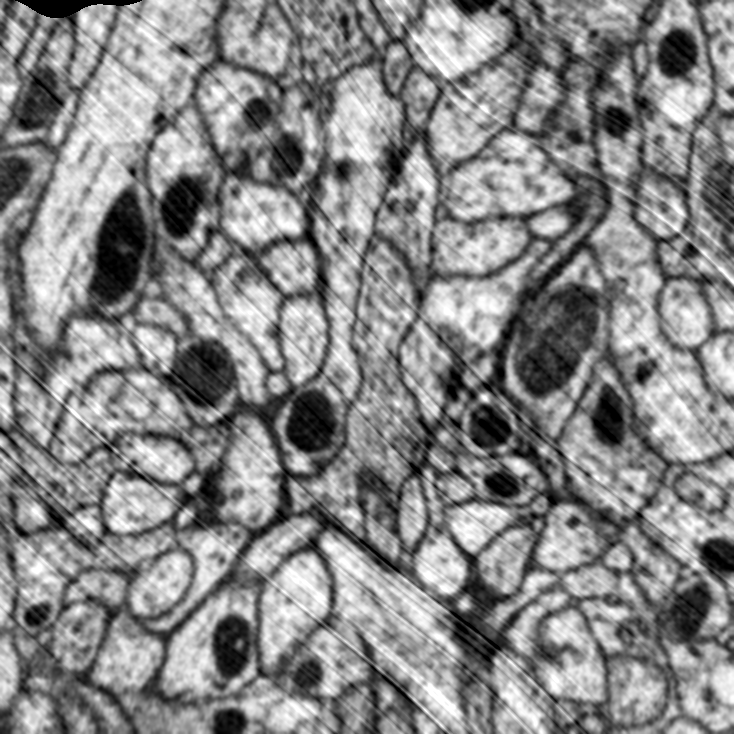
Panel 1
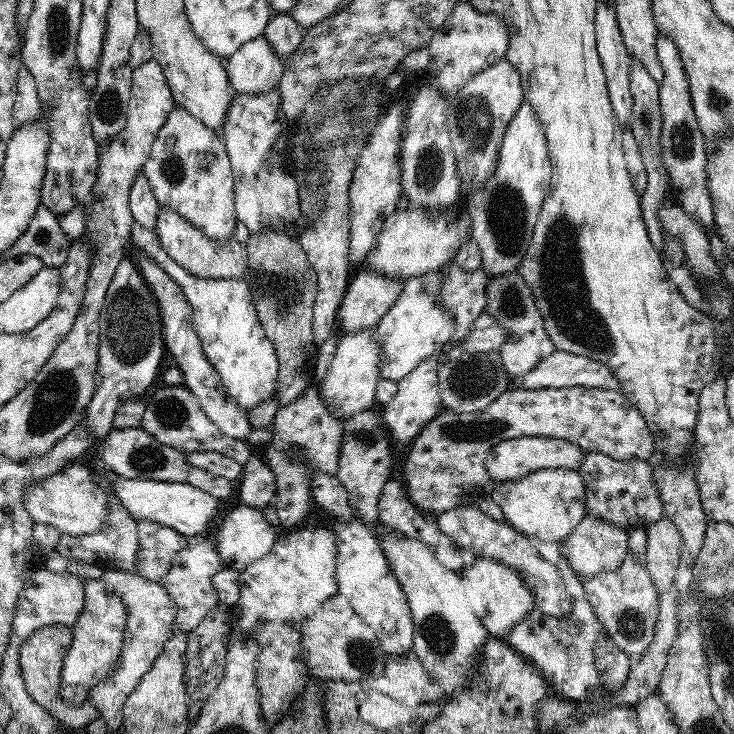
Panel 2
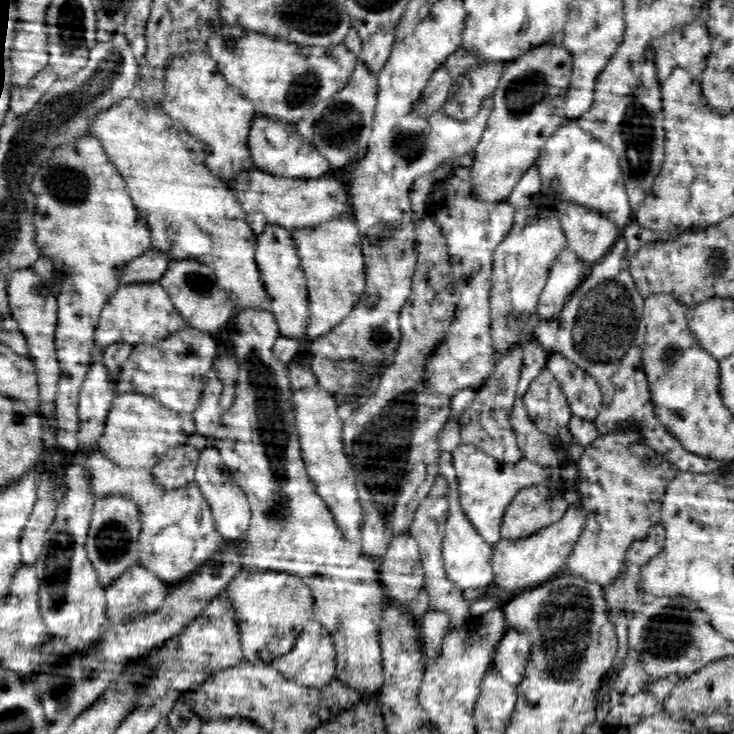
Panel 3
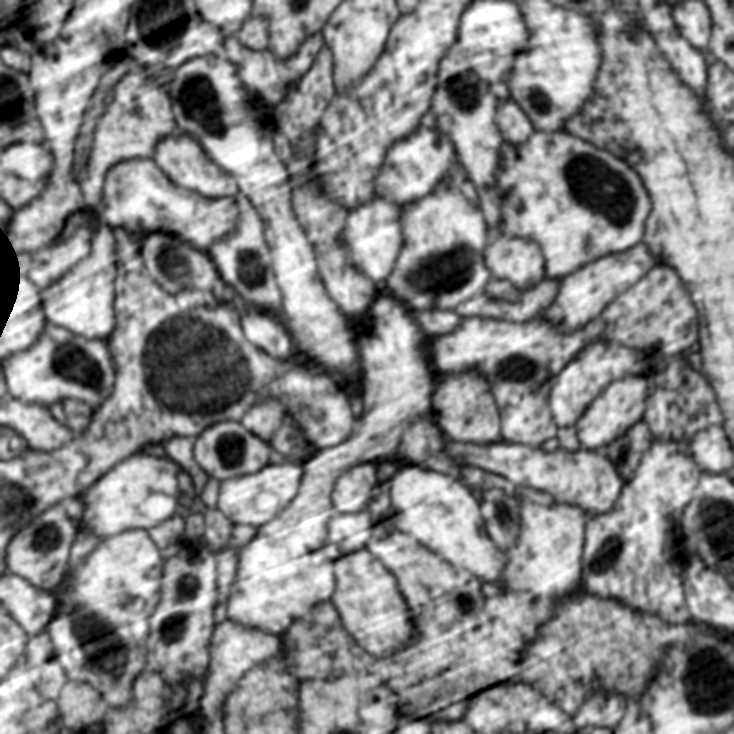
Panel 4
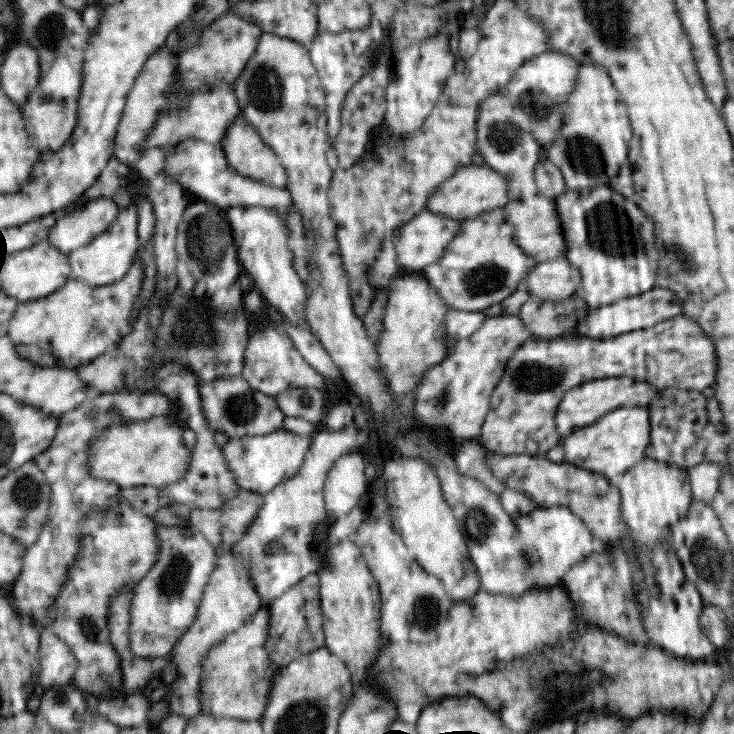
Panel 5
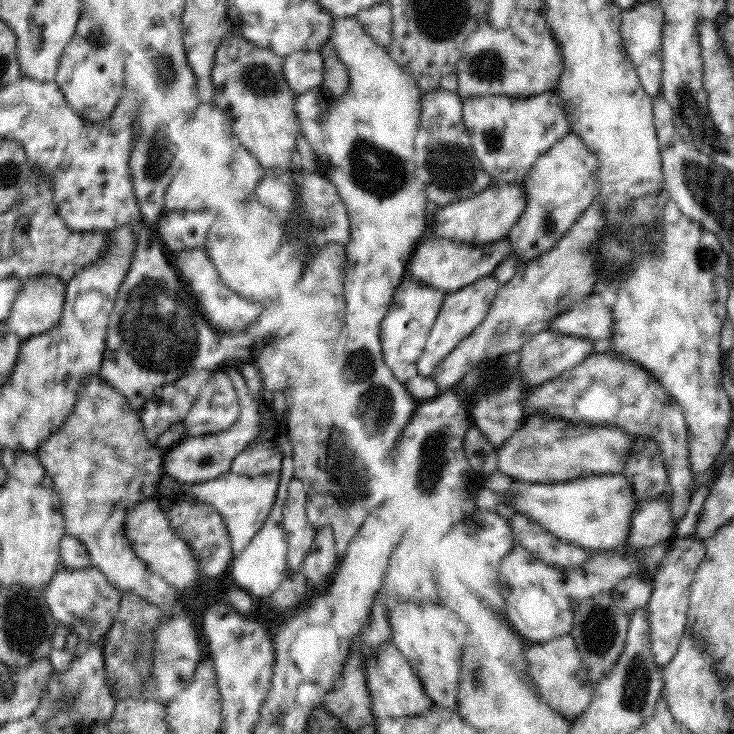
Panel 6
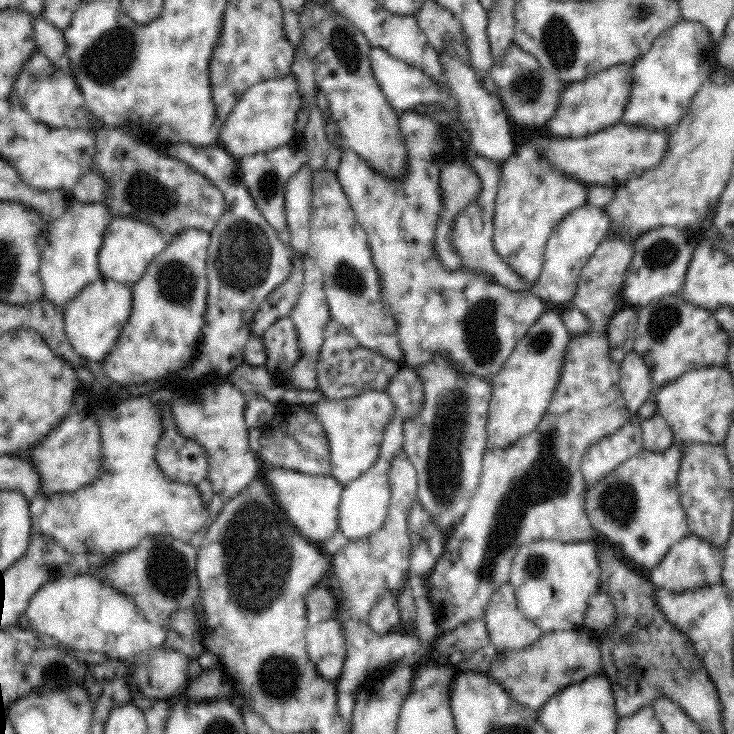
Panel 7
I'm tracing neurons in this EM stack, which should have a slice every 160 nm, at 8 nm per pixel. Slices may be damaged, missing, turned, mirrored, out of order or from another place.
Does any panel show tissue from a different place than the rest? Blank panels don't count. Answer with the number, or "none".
none

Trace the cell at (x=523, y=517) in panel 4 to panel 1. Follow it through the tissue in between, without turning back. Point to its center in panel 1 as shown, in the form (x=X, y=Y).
(x=151, y=594)

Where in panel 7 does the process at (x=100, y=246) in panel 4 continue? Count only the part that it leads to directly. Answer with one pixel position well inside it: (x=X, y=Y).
(x=129, y=246)

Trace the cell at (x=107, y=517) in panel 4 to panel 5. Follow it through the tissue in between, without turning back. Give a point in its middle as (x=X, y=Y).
(x=149, y=455)

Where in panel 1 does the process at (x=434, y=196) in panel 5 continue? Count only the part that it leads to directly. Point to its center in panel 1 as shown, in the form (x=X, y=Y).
(x=255, y=217)

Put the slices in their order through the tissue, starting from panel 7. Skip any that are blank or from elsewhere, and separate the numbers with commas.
7, 3, 6, 1, 2, 5, 4

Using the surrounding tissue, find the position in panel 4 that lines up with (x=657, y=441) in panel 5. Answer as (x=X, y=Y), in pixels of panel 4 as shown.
(x=656, y=409)

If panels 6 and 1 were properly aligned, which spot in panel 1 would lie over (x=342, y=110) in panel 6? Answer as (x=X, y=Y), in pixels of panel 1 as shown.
(x=382, y=124)

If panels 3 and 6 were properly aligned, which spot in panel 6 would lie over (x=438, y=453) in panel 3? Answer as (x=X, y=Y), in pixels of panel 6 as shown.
(x=300, y=476)

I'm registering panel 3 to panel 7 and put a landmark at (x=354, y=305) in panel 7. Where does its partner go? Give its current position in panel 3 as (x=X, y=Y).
(x=492, y=362)

